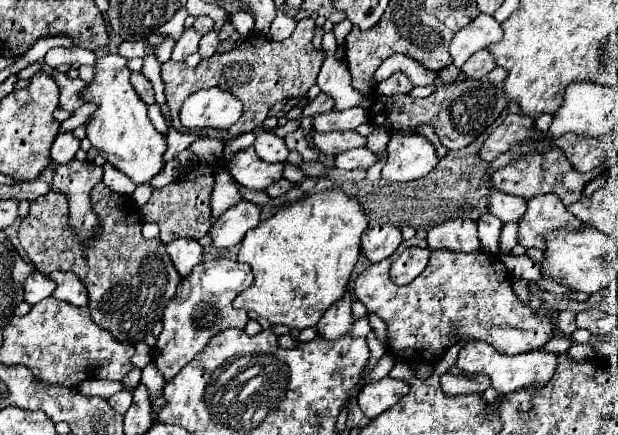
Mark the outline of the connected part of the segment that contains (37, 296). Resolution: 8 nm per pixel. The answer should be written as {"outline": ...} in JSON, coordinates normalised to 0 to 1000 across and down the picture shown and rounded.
{"outline":[[[55,625],[39,648],[39,690],[45,699],[61,699],[68,685],[81,680],[87,671],[87,648],[71,634],[68,625]]]}

